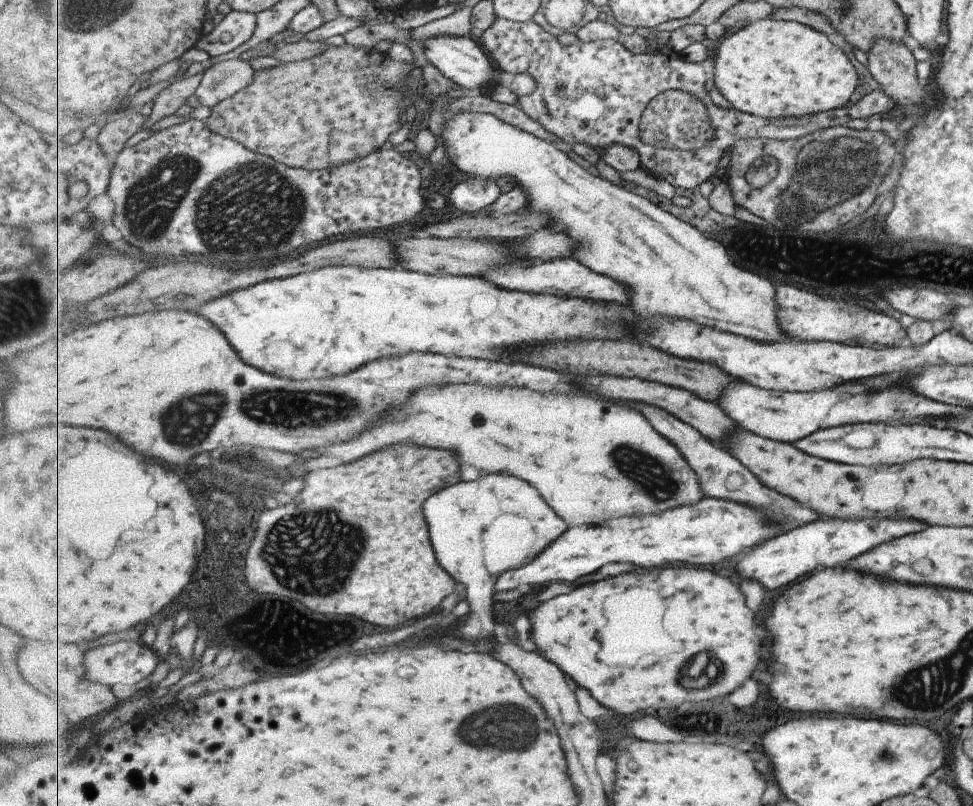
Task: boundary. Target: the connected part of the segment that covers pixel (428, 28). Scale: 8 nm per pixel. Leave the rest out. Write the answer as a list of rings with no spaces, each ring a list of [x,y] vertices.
[[[464,7],[448,16],[436,19],[424,26],[412,30],[412,36],[417,41],[427,41],[438,37],[469,37],[471,34],[472,8]]]

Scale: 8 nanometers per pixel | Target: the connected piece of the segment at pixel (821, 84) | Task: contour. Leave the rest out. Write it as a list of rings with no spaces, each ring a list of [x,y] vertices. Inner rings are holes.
[[[770,16],[752,22],[727,36],[715,50],[713,74],[715,86],[736,110],[767,119],[800,117],[841,108],[855,88],[855,70],[826,36],[798,21],[779,21]]]

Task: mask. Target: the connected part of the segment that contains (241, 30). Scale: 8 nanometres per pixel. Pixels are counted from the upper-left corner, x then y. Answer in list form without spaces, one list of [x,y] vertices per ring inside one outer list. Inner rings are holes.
[[[231,10],[208,35],[200,40],[195,48],[206,51],[212,59],[225,59],[243,50],[243,46],[255,35],[257,26],[257,15]]]

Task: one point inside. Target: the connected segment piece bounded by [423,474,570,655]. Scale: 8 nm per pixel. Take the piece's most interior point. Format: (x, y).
(481, 531)

